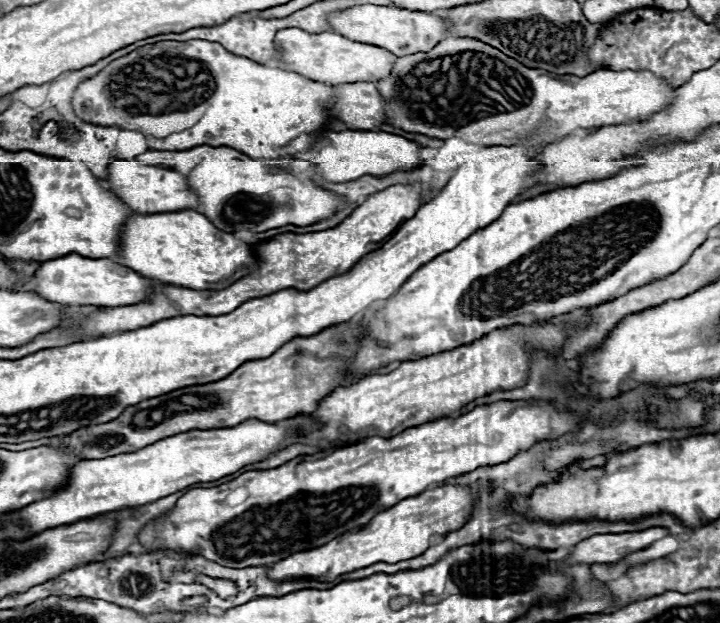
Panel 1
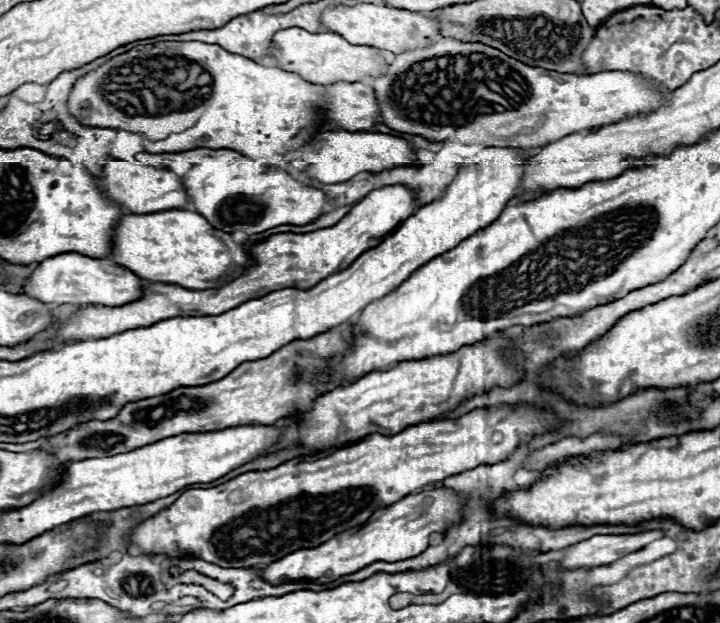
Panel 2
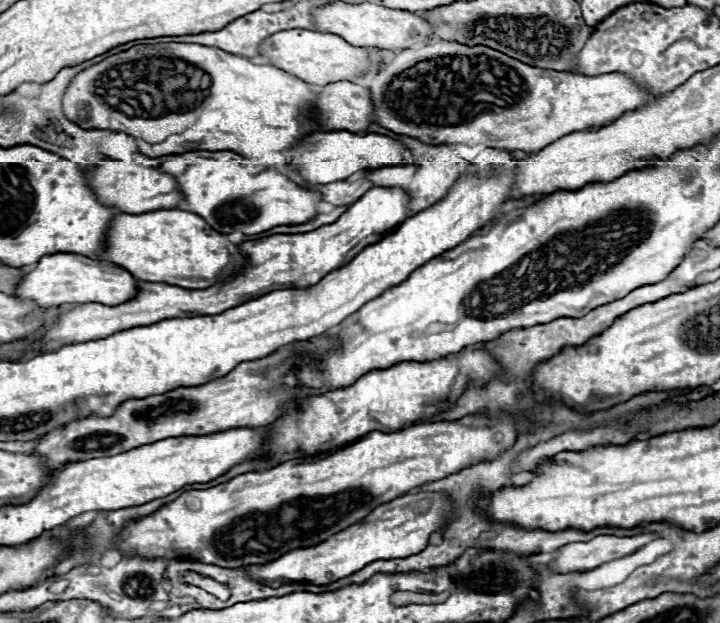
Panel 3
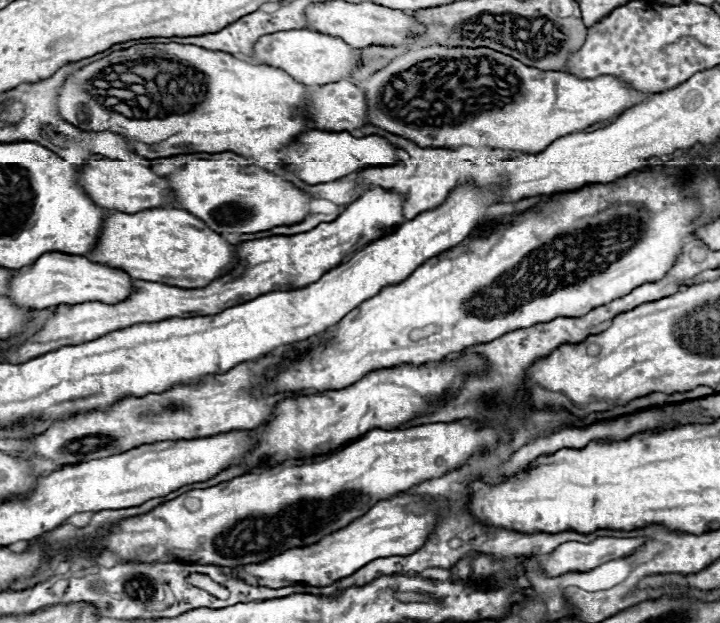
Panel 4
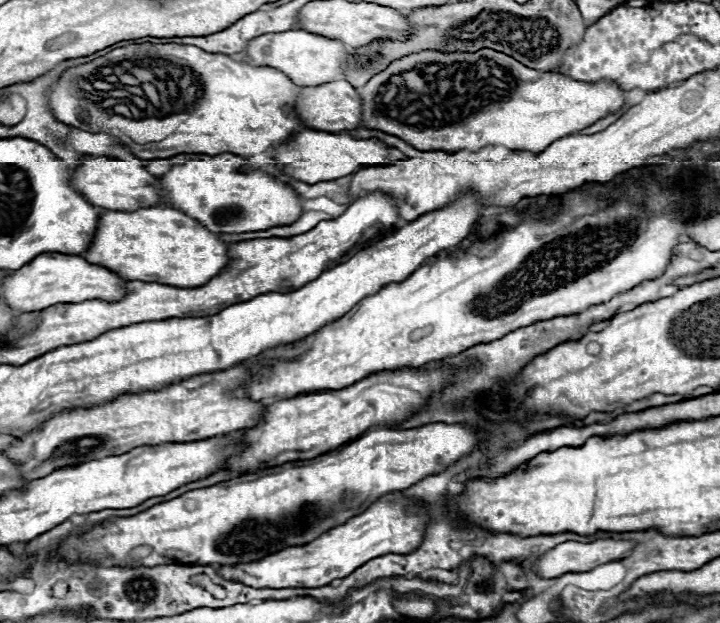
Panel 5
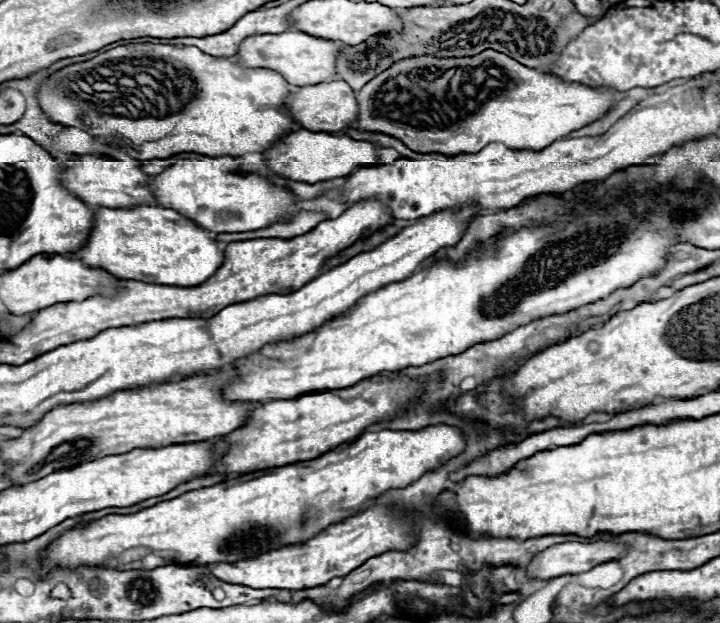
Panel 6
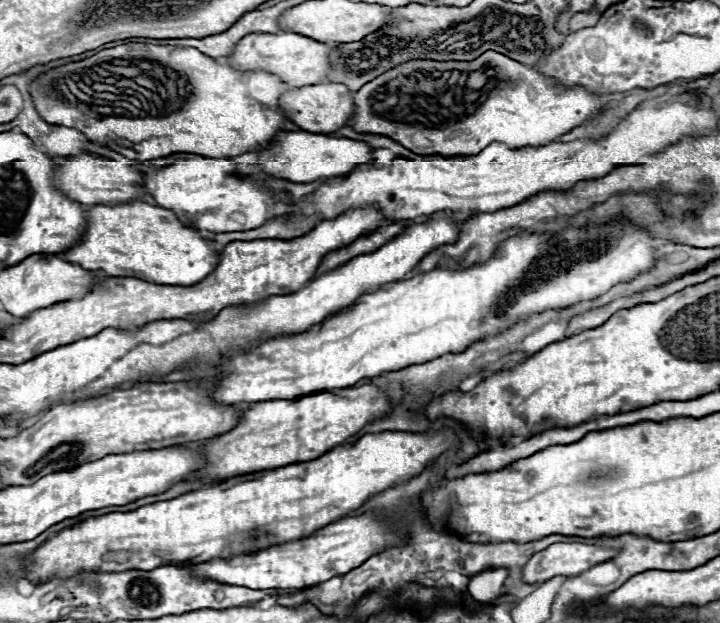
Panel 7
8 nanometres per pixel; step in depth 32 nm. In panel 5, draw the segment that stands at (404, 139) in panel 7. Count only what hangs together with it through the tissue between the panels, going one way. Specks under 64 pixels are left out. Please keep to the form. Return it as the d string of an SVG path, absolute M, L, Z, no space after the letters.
M424 50L424 52L416 52L404 58L394 60L386 70L382 70L380 74L376 74L374 78L370 78L366 82L366 86L362 88L362 128L372 128L372 130L386 130L386 134L394 134L398 138L402 138L404 142L408 142L412 148L418 148L422 152L460 152L460 150L480 150L488 144L500 144L506 146L508 150L514 152L542 152L544 148L548 148L554 140L570 136L586 126L590 126L590 122L598 122L598 118L606 118L610 112L616 112L622 104L626 102L626 92L620 90L616 84L612 82L596 82L596 84L588 84L588 82L578 82L572 78L566 78L562 74L556 72L540 72L534 68L528 68L520 62L516 62L514 58L496 52L496 50L478 50L478 52L436 52L436 50Z

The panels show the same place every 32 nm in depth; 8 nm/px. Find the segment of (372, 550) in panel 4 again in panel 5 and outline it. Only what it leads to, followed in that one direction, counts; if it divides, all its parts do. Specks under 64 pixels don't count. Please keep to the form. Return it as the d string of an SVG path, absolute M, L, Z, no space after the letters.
M394 500L394 502L374 502L366 512L350 518L350 522L336 526L334 530L328 530L322 534L322 538L316 538L314 542L308 542L306 546L290 546L286 550L278 550L278 554L268 554L266 558L260 558L258 562L240 562L238 566L216 566L216 574L232 580L242 582L252 588L316 588L326 586L336 578L344 578L352 574L358 566L366 564L372 558L384 556L384 554L408 554L414 548L420 546L424 536L424 526L428 522L428 514L424 508L410 504L406 500Z

